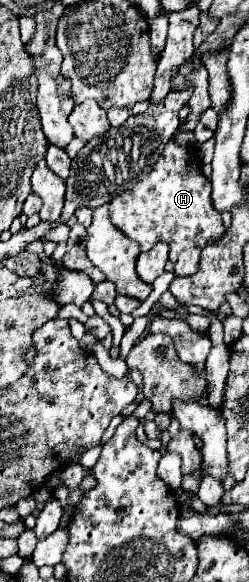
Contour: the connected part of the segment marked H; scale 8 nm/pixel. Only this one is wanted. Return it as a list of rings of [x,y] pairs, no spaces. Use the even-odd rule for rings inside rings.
[[[172,141],[166,143],[160,159],[144,181],[110,201],[110,219],[128,239],[140,243],[140,251],[148,251],[158,241],[166,241],[170,245],[170,259],[176,265],[176,275],[196,273],[200,251],[208,241],[224,233],[220,213],[214,211],[210,199],[210,181],[200,171],[196,151]]]

